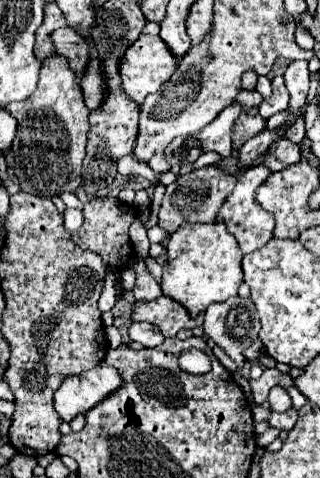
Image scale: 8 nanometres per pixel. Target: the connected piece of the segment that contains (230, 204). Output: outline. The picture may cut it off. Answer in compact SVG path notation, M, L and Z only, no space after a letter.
M241 175L241 179L237 181L233 193L225 199L217 221L223 221L227 225L227 229L235 235L235 239L241 245L243 253L251 253L255 249L261 249L271 237L273 237L273 227L275 221L271 217L271 213L267 213L257 201L255 201L255 187L261 185L261 181L267 179L267 175Z

